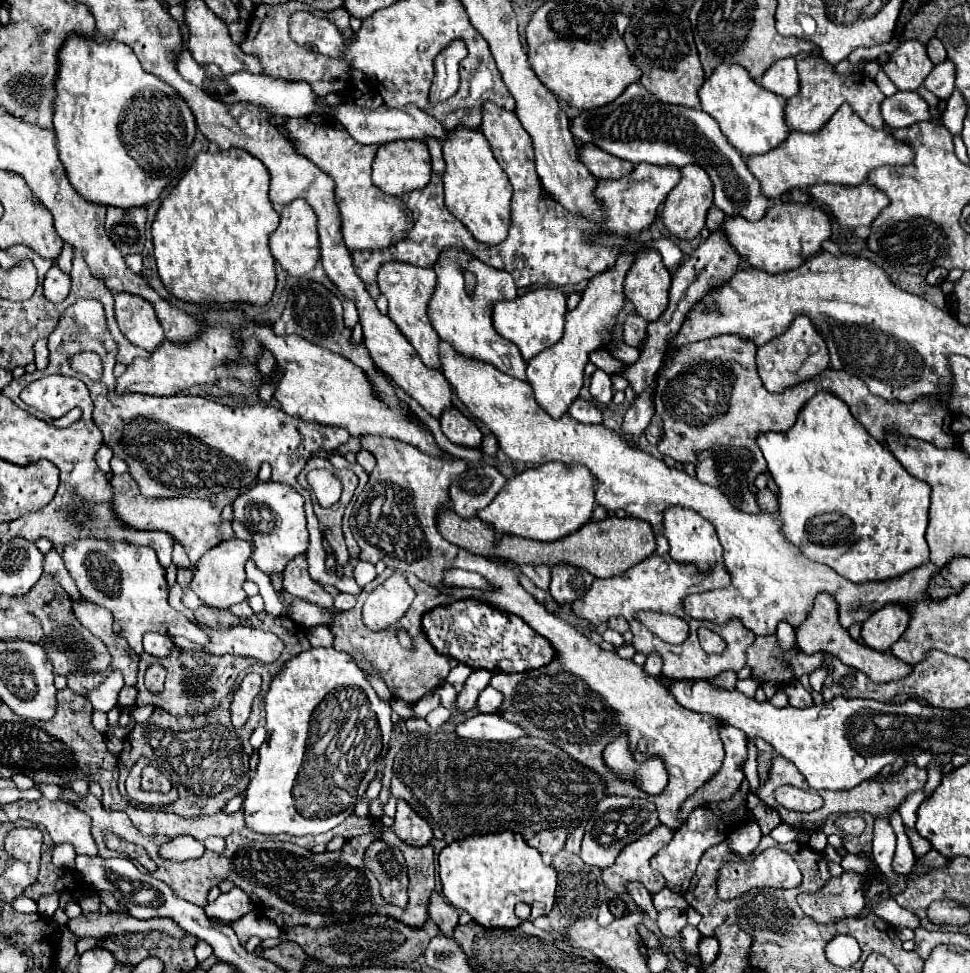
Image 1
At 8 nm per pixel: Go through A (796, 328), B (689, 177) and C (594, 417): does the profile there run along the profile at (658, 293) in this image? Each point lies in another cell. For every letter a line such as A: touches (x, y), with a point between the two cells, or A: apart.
A: apart
B: apart
C: apart

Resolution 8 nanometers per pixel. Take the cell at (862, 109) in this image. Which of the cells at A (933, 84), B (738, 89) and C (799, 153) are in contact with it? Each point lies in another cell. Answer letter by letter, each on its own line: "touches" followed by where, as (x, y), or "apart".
A: apart
B: touches (784, 116)
C: touches (832, 116)

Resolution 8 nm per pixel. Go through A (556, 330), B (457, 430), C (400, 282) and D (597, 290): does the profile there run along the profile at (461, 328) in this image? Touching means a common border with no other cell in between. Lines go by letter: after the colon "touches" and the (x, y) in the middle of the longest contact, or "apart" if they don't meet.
A: touches (502, 335)
B: apart
C: touches (427, 305)
D: touches (525, 370)

